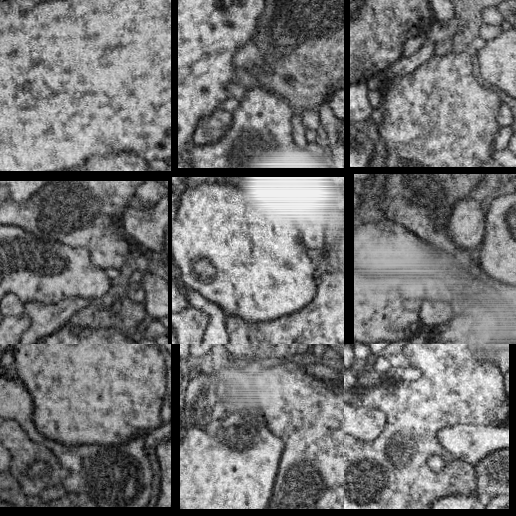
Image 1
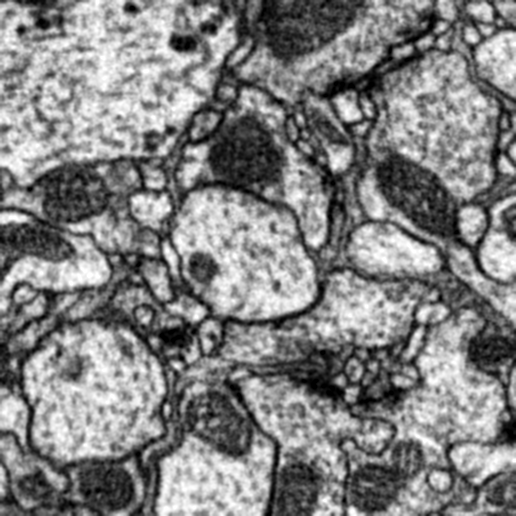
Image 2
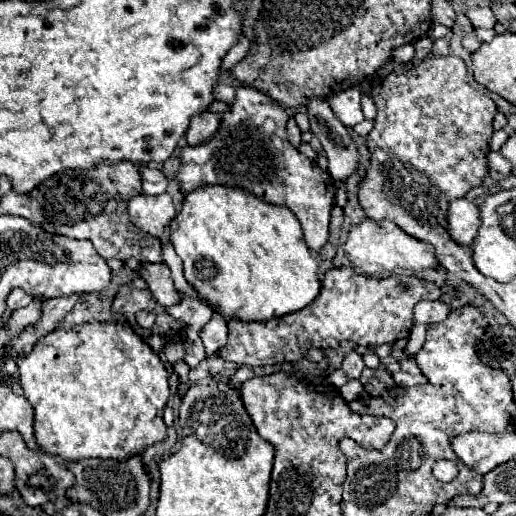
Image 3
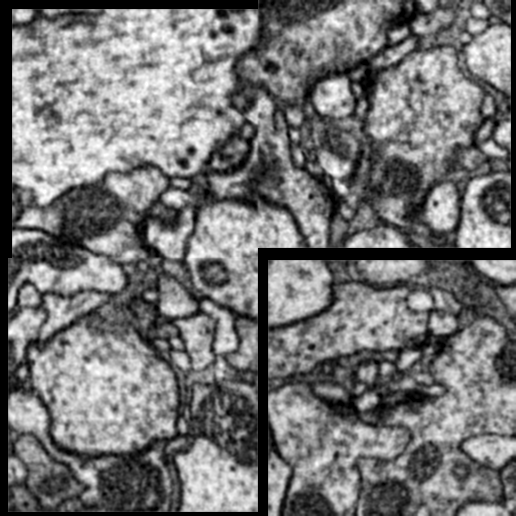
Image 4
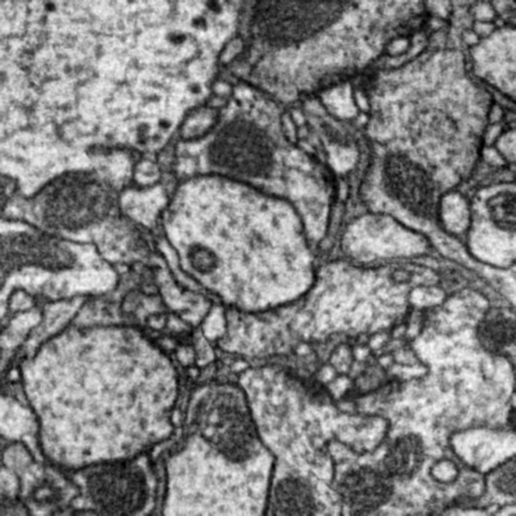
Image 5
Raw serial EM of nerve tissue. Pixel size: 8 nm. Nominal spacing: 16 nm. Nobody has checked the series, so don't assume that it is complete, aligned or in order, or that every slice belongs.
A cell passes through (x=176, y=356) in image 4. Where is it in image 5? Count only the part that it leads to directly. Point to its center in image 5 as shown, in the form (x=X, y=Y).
(x=186, y=354)

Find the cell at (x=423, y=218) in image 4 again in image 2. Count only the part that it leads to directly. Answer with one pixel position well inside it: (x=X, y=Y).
(x=471, y=221)

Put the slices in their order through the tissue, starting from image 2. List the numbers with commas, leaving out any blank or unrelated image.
2, 3, 5, 1, 4

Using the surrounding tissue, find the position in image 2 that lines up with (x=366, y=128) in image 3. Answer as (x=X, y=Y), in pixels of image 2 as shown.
(x=366, y=127)

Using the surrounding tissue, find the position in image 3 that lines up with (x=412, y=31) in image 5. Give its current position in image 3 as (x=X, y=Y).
(x=417, y=38)

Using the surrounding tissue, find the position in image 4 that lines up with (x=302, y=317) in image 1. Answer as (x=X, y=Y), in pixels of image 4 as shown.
(x=321, y=322)

